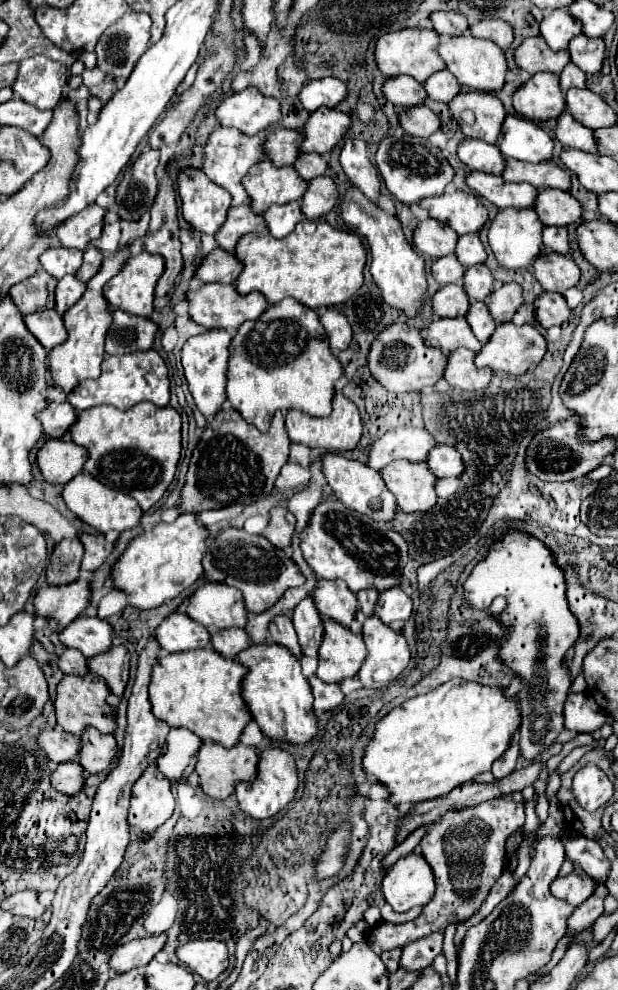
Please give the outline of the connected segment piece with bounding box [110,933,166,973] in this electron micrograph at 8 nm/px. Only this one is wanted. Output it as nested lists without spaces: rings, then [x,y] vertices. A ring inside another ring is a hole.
[[[160,933],[152,939],[144,939],[144,937],[134,939],[114,951],[114,955],[110,957],[110,967],[116,973],[124,973],[134,967],[144,967],[164,947],[164,943],[166,943],[166,933]]]

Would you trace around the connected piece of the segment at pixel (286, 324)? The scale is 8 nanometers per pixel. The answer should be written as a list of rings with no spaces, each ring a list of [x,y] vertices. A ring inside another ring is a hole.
[[[288,297],[238,329],[230,343],[226,395],[248,423],[266,433],[274,411],[298,409],[314,417],[330,415],[334,383],[342,373],[344,369],[328,347],[328,335],[318,315]]]

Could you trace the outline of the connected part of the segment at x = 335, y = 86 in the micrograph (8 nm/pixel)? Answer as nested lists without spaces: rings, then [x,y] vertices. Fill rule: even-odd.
[[[326,77],[326,79],[316,79],[310,81],[302,91],[300,91],[300,103],[304,105],[306,111],[316,111],[318,107],[336,107],[340,101],[348,97],[348,87],[344,81],[336,77]]]

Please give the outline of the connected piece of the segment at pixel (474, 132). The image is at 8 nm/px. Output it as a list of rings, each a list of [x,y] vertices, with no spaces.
[[[478,91],[458,93],[450,101],[450,113],[466,137],[474,137],[486,143],[496,143],[506,119],[502,101],[492,93]]]

